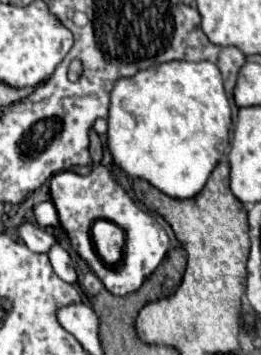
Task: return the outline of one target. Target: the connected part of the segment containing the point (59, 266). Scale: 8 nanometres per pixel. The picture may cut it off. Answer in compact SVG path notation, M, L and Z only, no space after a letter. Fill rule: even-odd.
M56 243L56 247L50 247L48 257L50 257L50 263L52 263L52 267L60 279L64 279L66 283L76 283L74 263L72 263L70 255L60 247L60 243Z

